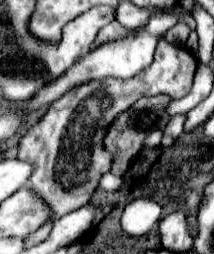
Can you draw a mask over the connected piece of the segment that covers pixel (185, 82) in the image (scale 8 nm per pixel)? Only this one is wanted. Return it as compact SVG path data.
M161 38L155 50L153 64L141 70L137 76L125 80L113 76L107 76L103 80L87 80L73 86L59 100L49 104L43 118L21 138L17 154L21 160L31 160L37 166L35 176L31 176L29 184L49 204L49 222L89 202L99 186L101 176L111 170L113 156L103 142L117 116L143 96L167 94L171 98L183 98L191 90L195 70L197 56L189 48L171 44Z

